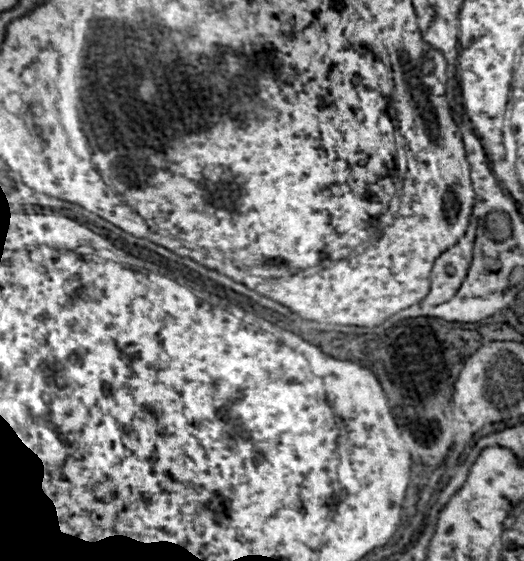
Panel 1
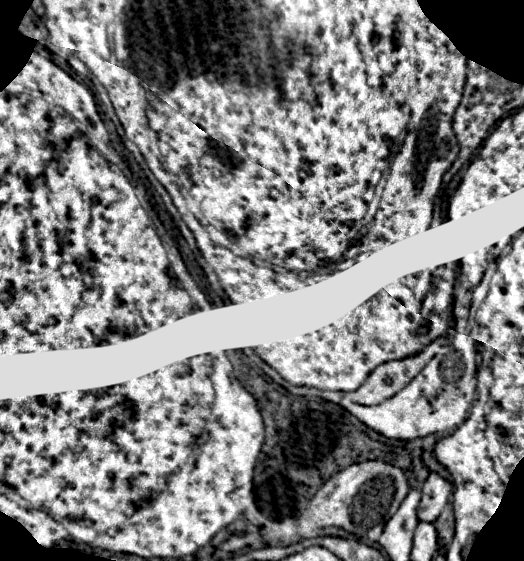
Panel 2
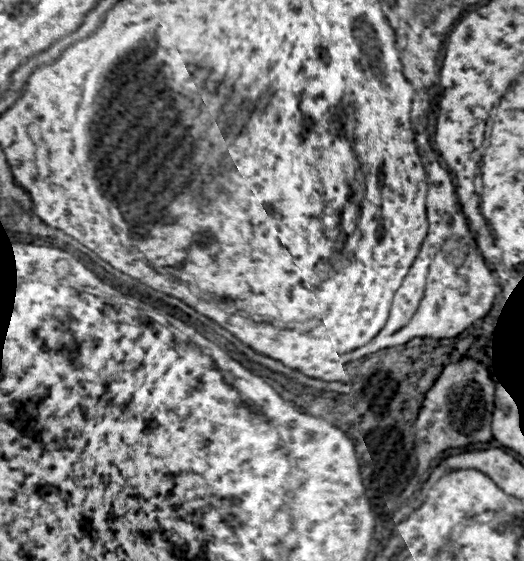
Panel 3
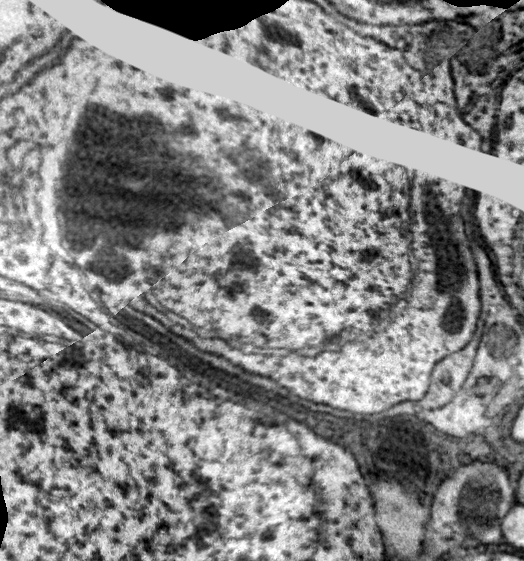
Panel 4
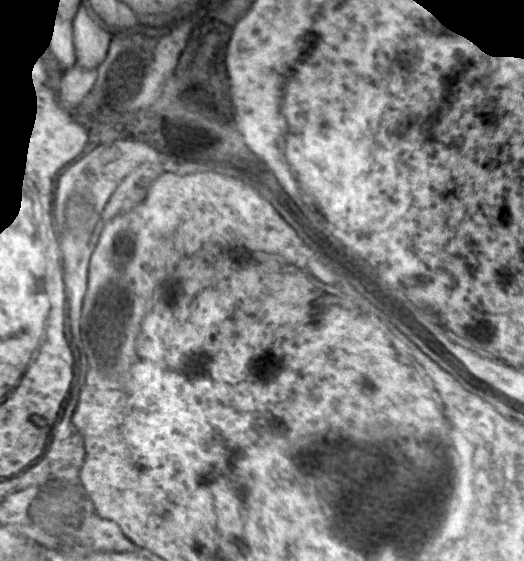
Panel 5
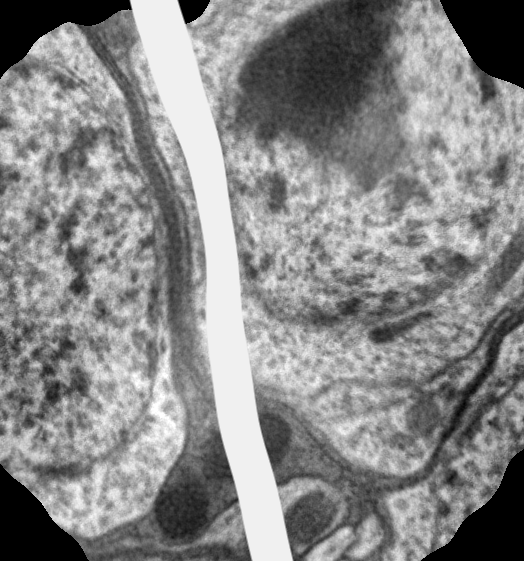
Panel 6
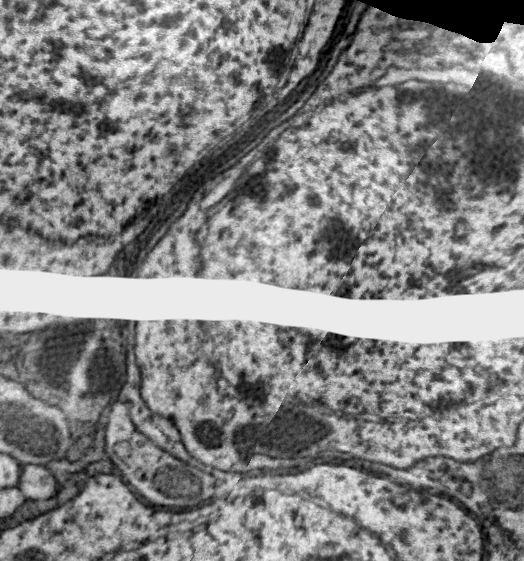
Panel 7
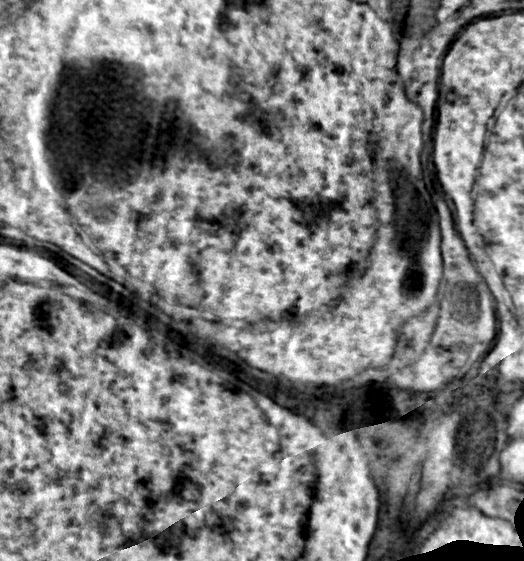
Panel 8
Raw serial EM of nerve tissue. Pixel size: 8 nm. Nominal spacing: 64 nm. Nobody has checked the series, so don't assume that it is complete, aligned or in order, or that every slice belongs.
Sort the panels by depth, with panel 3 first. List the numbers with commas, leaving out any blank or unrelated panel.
3, 6, 2, 1, 4, 8, 5, 7

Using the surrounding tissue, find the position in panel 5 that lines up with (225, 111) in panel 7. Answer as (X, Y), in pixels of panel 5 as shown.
(416, 273)

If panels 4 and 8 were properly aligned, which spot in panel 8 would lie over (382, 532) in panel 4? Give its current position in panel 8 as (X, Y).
(376, 478)

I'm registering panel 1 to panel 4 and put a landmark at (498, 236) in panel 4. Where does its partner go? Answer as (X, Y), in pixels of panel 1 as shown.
(487, 120)

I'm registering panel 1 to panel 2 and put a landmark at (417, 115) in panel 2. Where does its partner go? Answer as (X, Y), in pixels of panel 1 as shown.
(388, 50)

